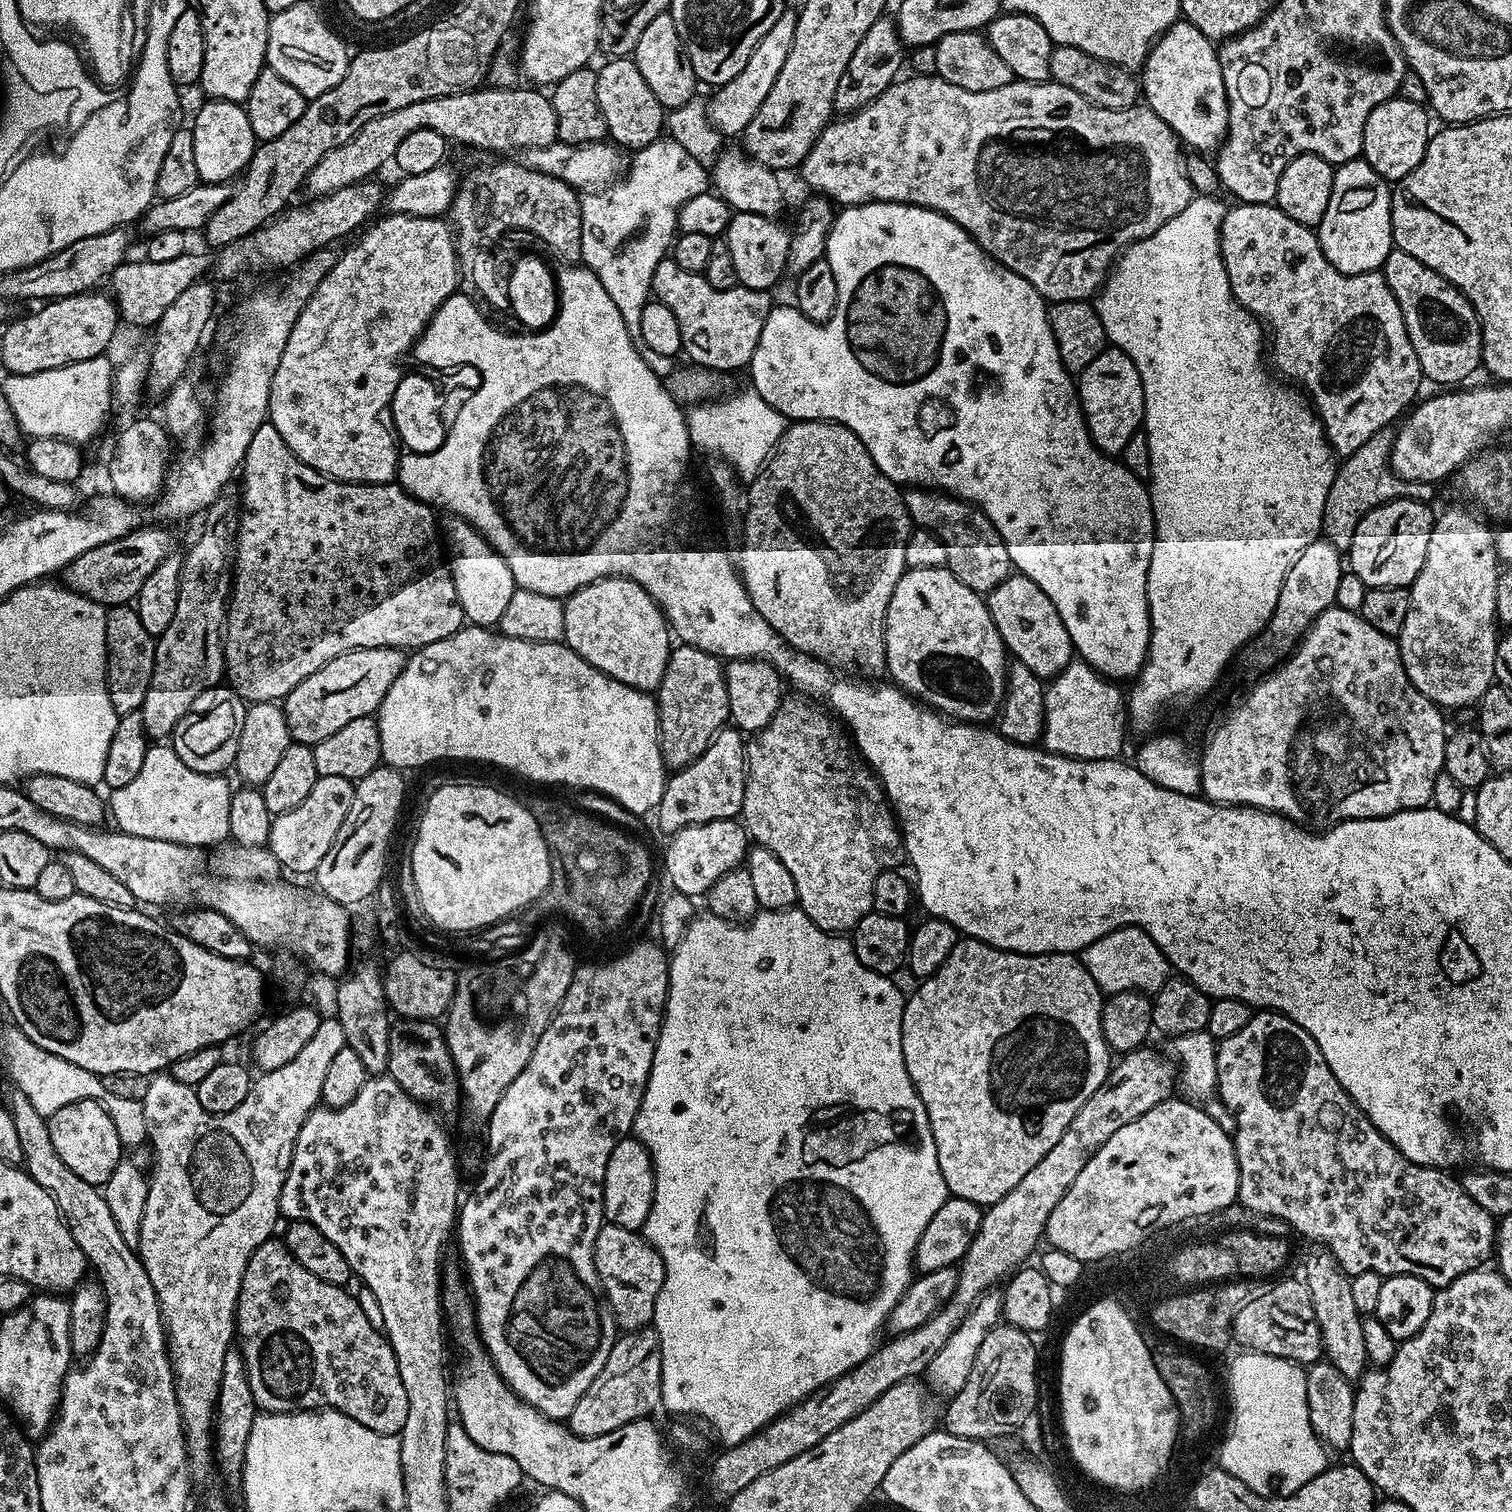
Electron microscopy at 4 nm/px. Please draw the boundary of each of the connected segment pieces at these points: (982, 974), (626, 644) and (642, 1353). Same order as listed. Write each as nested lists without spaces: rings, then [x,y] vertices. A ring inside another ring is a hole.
[[[971,938],[957,939],[954,950],[942,962],[942,966],[933,976],[925,976],[919,981],[913,996],[904,1001],[902,1014],[902,1058],[906,1062],[906,1070],[918,1098],[922,1098],[922,1106],[926,1106],[926,1118],[930,1122],[930,1130],[934,1134],[934,1146],[938,1150],[938,1166],[942,1170],[942,1178],[946,1182],[949,1193],[958,1199],[968,1199],[981,1206],[997,1204],[1050,1150],[1062,1137],[1063,1131],[1070,1125],[1071,1119],[1078,1114],[1083,1104],[1104,1082],[1114,1065],[1114,1056],[1102,1034],[1102,1010],[1105,997],[1100,987],[1090,978],[1083,963],[1075,955],[1067,952],[1042,952],[1029,954],[1026,952],[1007,952],[980,940]]]
[[[623,576],[595,580],[564,600],[563,643],[574,649],[583,660],[590,662],[590,666],[602,670],[610,678],[631,688],[637,688],[639,692],[647,693],[660,687],[662,674],[666,674],[668,655],[674,647],[668,621],[664,619],[659,604],[650,598],[650,594],[643,586],[626,580]]]
[[[655,1327],[624,1332],[617,1335],[610,1350],[610,1358],[606,1358],[606,1366],[598,1370],[598,1378],[590,1382],[586,1394],[582,1394],[574,1410],[570,1410],[566,1427],[582,1438],[598,1438],[602,1434],[610,1434],[610,1430],[618,1430],[618,1426],[651,1417],[651,1412],[661,1407],[661,1394],[662,1354]]]

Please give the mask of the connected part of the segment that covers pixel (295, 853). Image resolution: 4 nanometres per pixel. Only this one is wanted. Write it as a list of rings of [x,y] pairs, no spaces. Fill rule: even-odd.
[[[320,776],[314,782],[314,790],[306,794],[304,801],[294,810],[273,815],[270,826],[270,838],[267,849],[274,854],[281,869],[289,868],[292,872],[315,873],[318,862],[326,858],[326,850],[334,842],[346,814],[350,810],[350,802],[354,798],[353,781],[346,778],[330,778]]]

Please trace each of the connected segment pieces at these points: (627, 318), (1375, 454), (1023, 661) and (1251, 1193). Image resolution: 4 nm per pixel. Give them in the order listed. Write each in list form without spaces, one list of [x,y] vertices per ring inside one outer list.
[[[661,138],[650,142],[650,146],[635,149],[633,158],[619,180],[605,184],[603,188],[588,190],[580,196],[582,210],[582,254],[580,260],[583,267],[588,268],[606,286],[606,294],[610,294],[614,306],[618,306],[618,314],[622,314],[622,322],[626,322],[626,330],[632,341],[642,345],[642,310],[652,296],[652,279],[654,266],[662,262],[668,255],[672,241],[677,235],[677,216],[681,206],[695,195],[709,191],[710,172],[686,152],[685,147],[671,138]]]
[[[1391,427],[1383,428],[1374,433],[1358,450],[1339,461],[1338,471],[1330,486],[1330,494],[1326,494],[1324,507],[1323,539],[1329,540],[1335,548],[1346,550],[1350,542],[1354,542],[1354,530],[1358,530],[1358,522],[1370,510],[1395,500],[1420,500],[1431,505],[1438,491],[1437,485],[1419,484],[1404,480],[1397,472],[1392,471],[1392,443],[1396,437]]]
[[[1019,574],[1007,576],[995,590],[987,593],[986,603],[1004,647],[1014,657],[1015,663],[1034,670],[1034,674],[1045,682],[1051,681],[1072,663],[1074,649],[1070,634],[1054,602],[1050,602],[1050,598],[1030,577]]]
[[[1271,1010],[1257,1011],[1238,1030],[1238,1034],[1230,1034],[1230,1038],[1219,1041],[1216,1050],[1216,1091],[1221,1104],[1233,1112],[1237,1120],[1237,1130],[1234,1135],[1236,1157],[1238,1158],[1238,1202],[1250,1210],[1258,1210],[1258,1214],[1270,1214],[1282,1218],[1288,1223],[1293,1233],[1301,1232],[1306,1239],[1312,1240],[1313,1245],[1323,1246],[1332,1253],[1332,1257],[1342,1266],[1342,1270],[1349,1277],[1362,1274],[1363,1271],[1374,1271],[1383,1278],[1389,1276],[1417,1276],[1422,1278],[1433,1289],[1439,1290],[1446,1287],[1454,1278],[1467,1272],[1475,1272],[1481,1267],[1483,1260],[1490,1261],[1497,1247],[1497,1221],[1470,1194],[1466,1194],[1463,1183],[1456,1180],[1447,1171],[1439,1168],[1421,1168],[1419,1164],[1410,1162],[1400,1153],[1387,1138],[1378,1131],[1366,1118],[1366,1114],[1352,1101],[1350,1094],[1334,1078],[1330,1066],[1326,1066],[1326,1058],[1322,1058],[1322,1050],[1302,1026],[1298,1026],[1290,1018],[1280,1012]]]

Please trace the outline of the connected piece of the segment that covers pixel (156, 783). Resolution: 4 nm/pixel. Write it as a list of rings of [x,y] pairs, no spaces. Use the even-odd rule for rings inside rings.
[[[156,742],[149,747],[146,759],[142,762],[142,770],[126,786],[111,789],[106,804],[110,816],[116,819],[115,827],[126,834],[134,834],[138,838],[158,838],[162,842],[185,844],[197,850],[211,849],[220,846],[230,837],[230,798],[233,785],[228,785],[227,775],[215,772],[199,772],[190,770],[176,751],[164,742]]]

